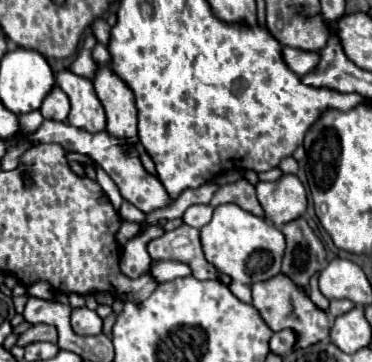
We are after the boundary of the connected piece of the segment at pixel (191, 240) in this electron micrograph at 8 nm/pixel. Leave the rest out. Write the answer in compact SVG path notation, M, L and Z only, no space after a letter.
M182 223L178 229L164 233L152 241L154 261L182 261L190 265L196 279L216 279L216 269L206 261L198 229Z

